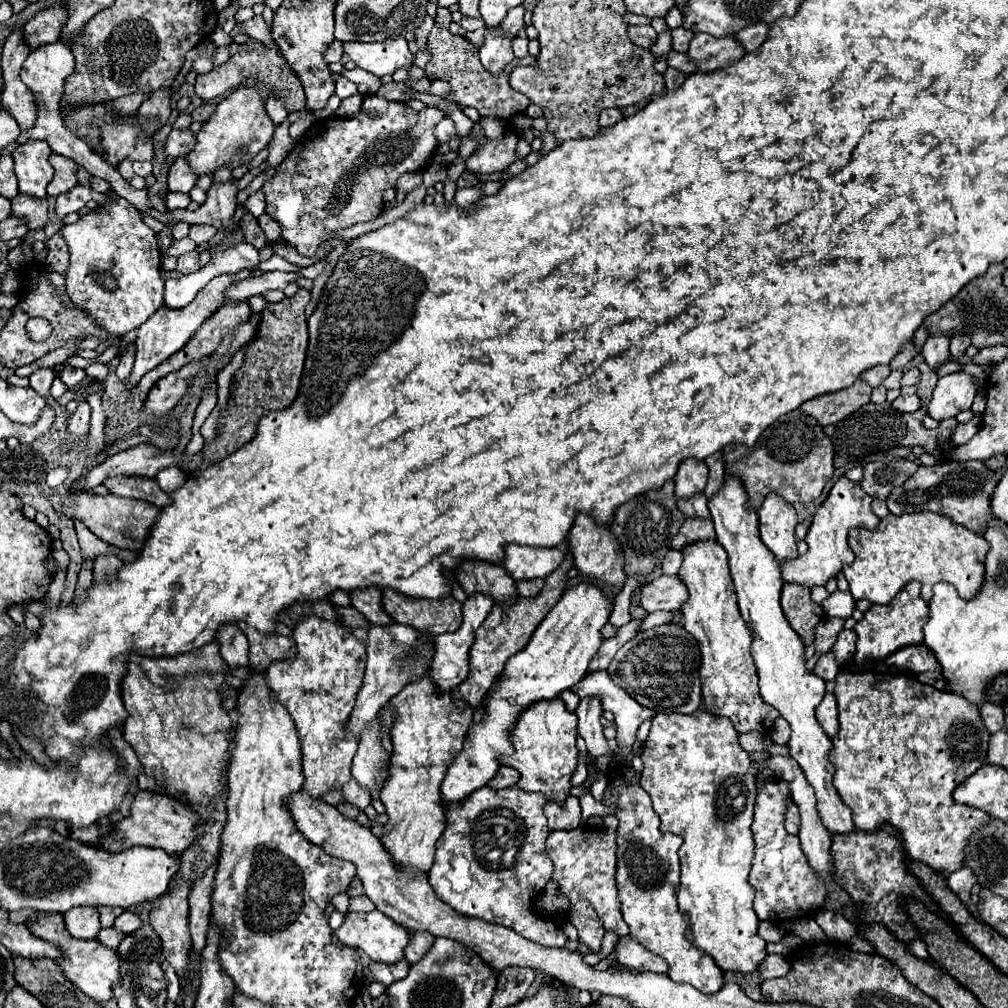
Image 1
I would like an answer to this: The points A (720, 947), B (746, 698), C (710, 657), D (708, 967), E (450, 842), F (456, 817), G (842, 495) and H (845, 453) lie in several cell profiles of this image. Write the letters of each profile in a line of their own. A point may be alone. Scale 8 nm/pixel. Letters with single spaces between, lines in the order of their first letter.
A
B C
D
E F
G
H

